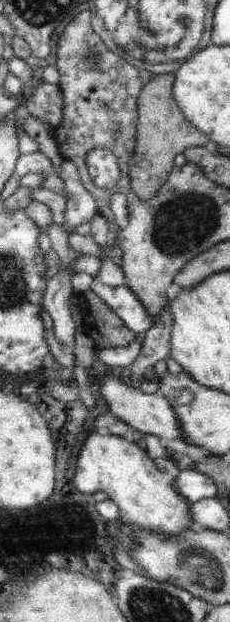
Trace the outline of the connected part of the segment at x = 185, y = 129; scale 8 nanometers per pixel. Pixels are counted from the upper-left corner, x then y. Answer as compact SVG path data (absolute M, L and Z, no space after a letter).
M169 74L157 75L147 86L141 87L136 103L138 121L135 129L135 147L127 163L127 176L131 190L141 200L149 198L159 190L161 183L172 171L175 155L187 147L205 147L209 144L207 137L189 123L176 106L171 90L167 89L169 79Z

